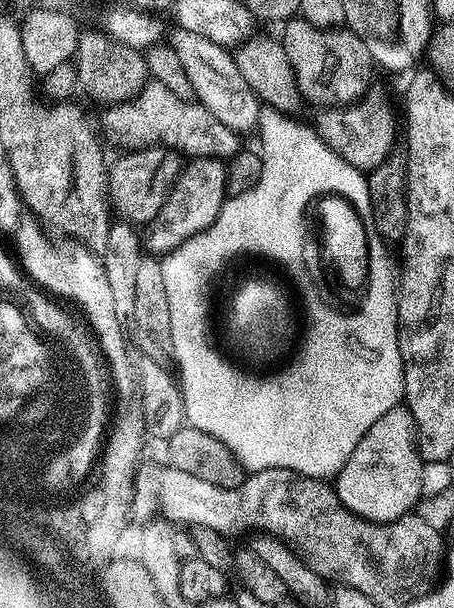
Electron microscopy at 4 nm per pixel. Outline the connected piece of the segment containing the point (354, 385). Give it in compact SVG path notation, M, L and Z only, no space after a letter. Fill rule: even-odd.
M269 106L261 107L260 123L258 125L258 133L260 132L260 145L258 151L262 158L262 178L258 178L258 182L250 190L246 190L246 194L238 194L237 196L228 196L224 201L222 210L218 214L218 218L214 218L214 222L206 230L202 230L198 234L194 234L194 238L190 238L186 242L182 242L180 248L175 248L172 252L167 253L160 260L162 266L162 282L166 285L166 299L170 301L170 338L172 339L171 359L176 359L176 364L180 367L178 371L178 383L184 393L184 418L191 427L202 430L206 434L210 434L214 438L218 438L218 442L222 442L225 448L229 448L245 469L252 472L260 472L264 468L285 468L286 470L294 470L300 472L304 476L314 476L317 478L335 478L342 470L342 466L346 466L346 462L350 458L350 454L354 454L354 446L358 446L358 442L362 442L362 438L366 434L366 430L370 430L370 426L374 426L374 422L378 422L378 418L382 418L382 414L386 414L386 410L394 410L401 407L404 399L404 363L402 362L402 354L400 353L400 336L398 334L398 306L396 305L396 294L398 291L398 272L392 268L392 256L388 253L389 245L383 236L374 226L374 214L370 206L370 194L368 193L368 182L365 173L358 171L354 166L350 166L350 162L346 162L342 158L338 158L338 154L334 154L334 150L330 150L326 146L326 142L322 142L322 138L318 138L315 127L308 126L306 128L302 121L295 120L295 115L280 112L277 108ZM240 248L256 248L256 252L272 252L272 256L280 256L280 260L284 260L284 264L288 264L288 268L292 268L292 272L296 272L296 280L304 280L304 296L308 296L308 308L312 308L312 336L308 336L308 348L304 348L304 360L300 360L300 364L296 364L296 368L292 368L292 372L284 372L284 376L276 376L276 380L248 380L248 376L236 376L236 372L232 372L232 368L224 368L224 364L220 364L220 360L216 360L216 356L212 356L212 352L208 352L208 344L204 344L204 324L207 318L204 316L204 288L208 288L208 276L212 276L212 272L216 272L216 264L220 264L220 260L224 260L224 256L232 256L232 252L240 252Z

